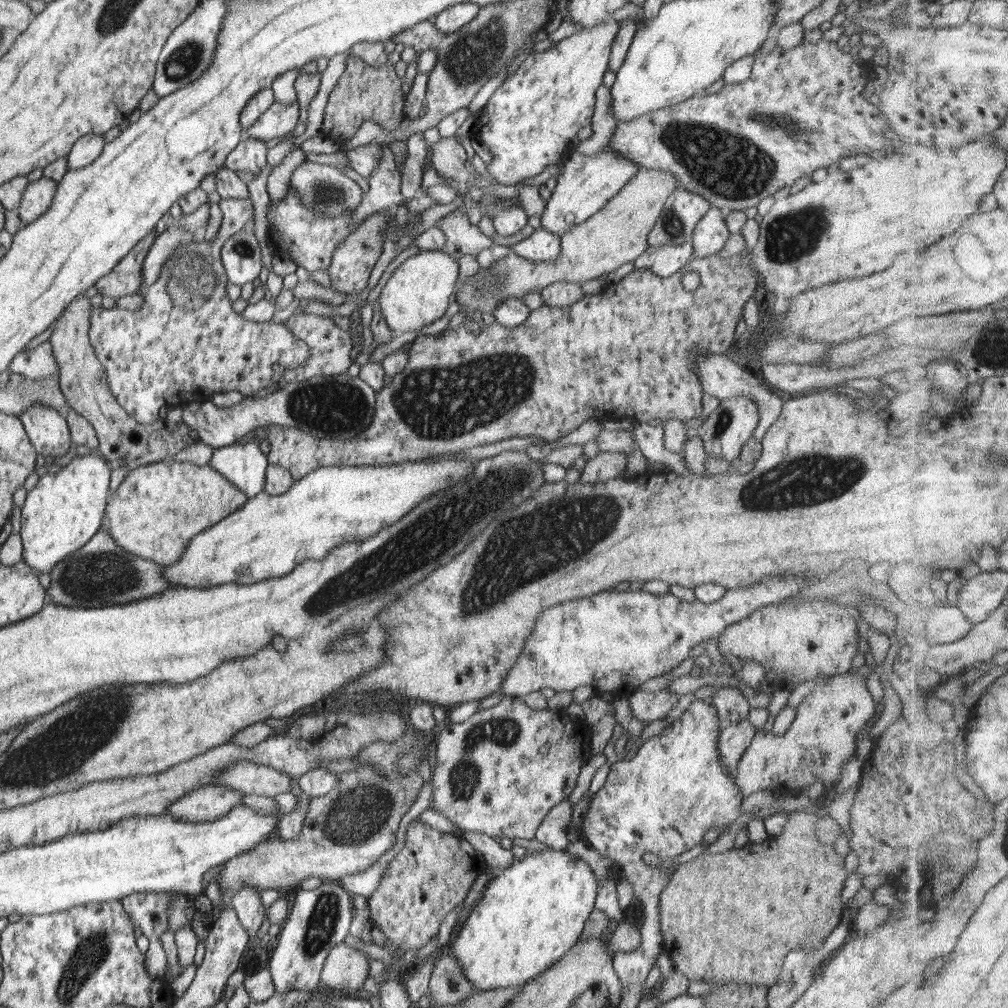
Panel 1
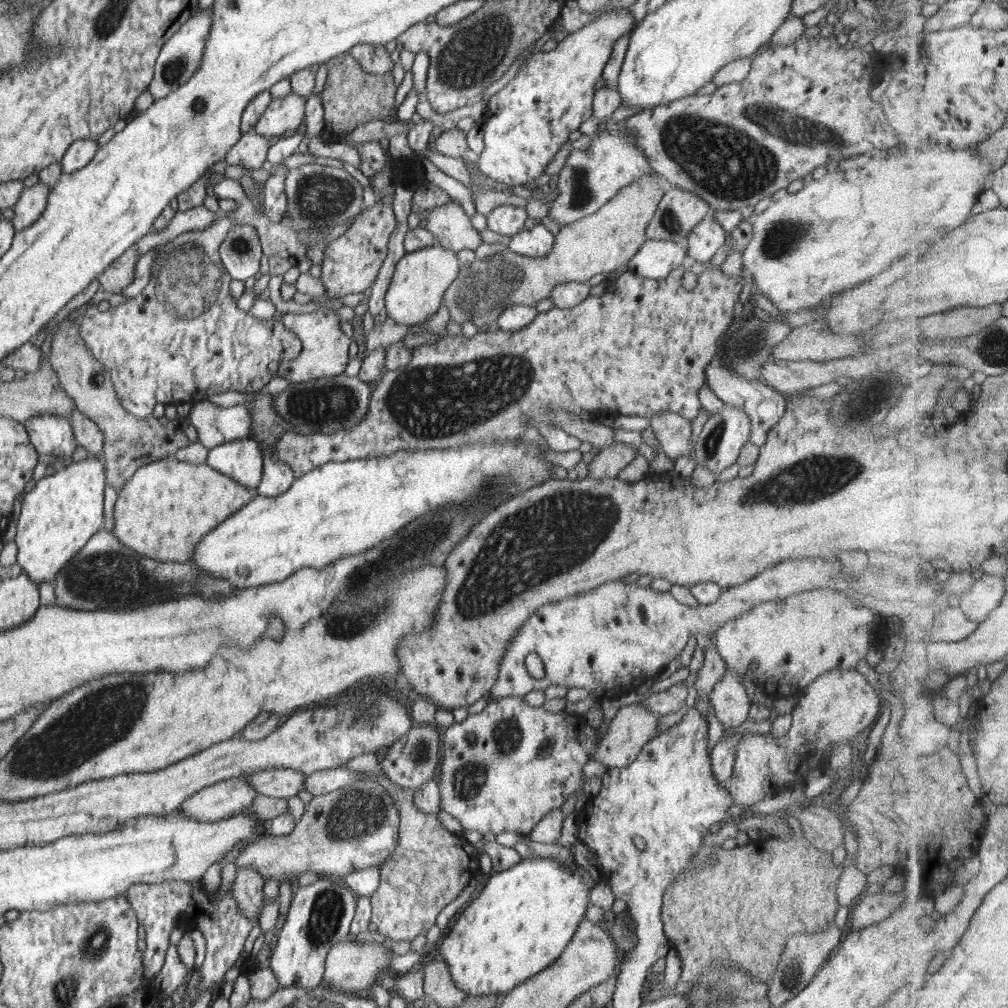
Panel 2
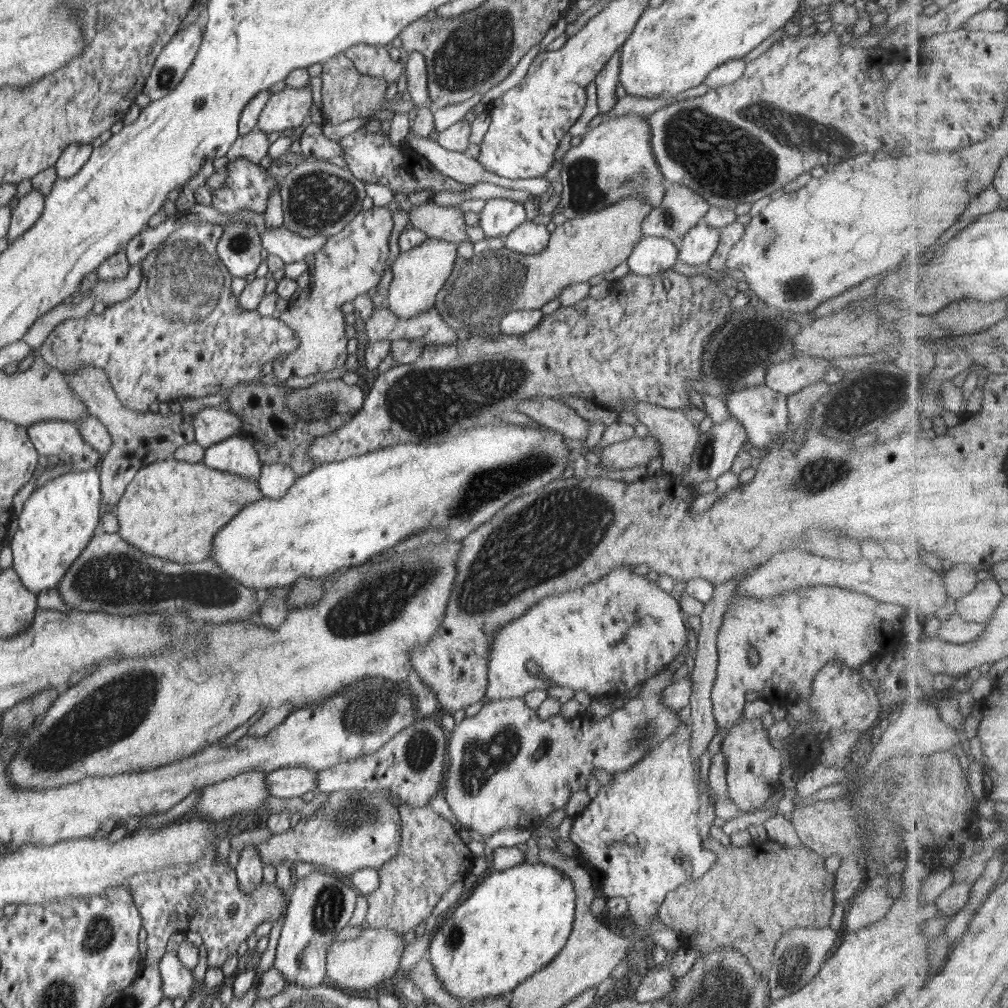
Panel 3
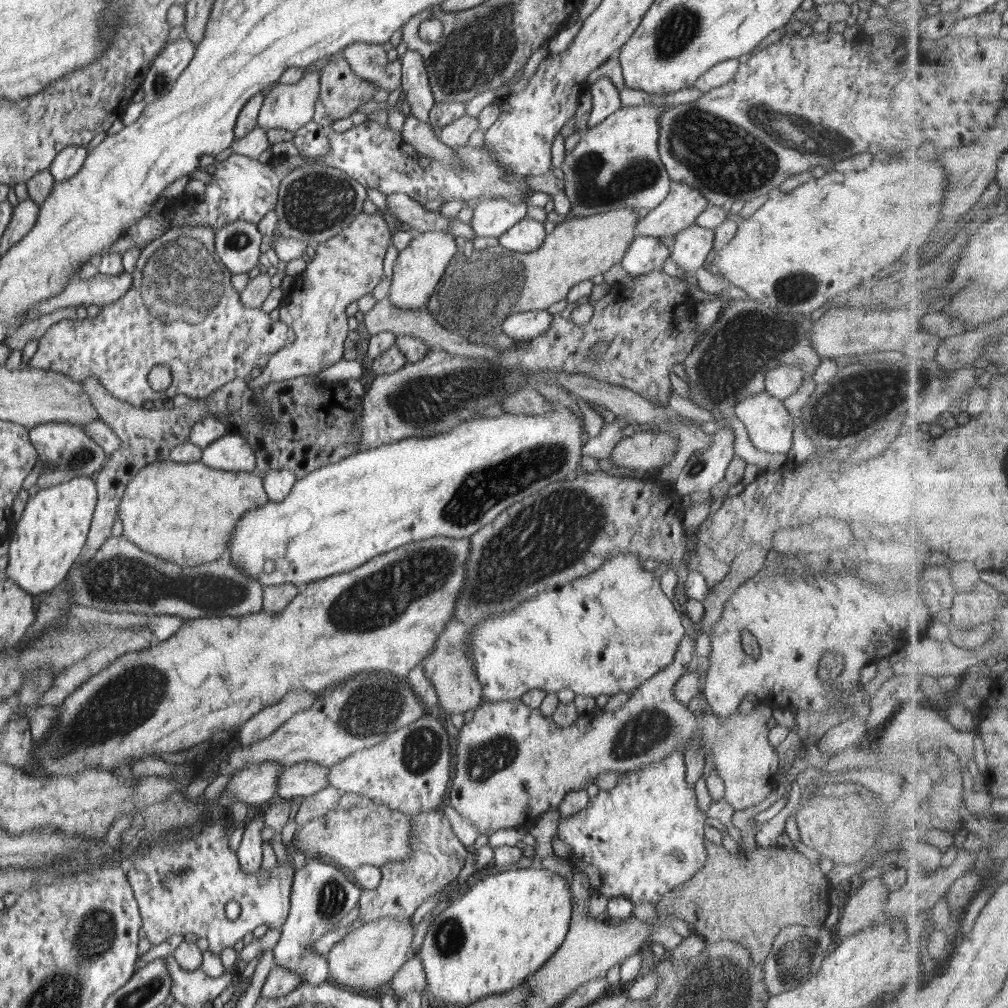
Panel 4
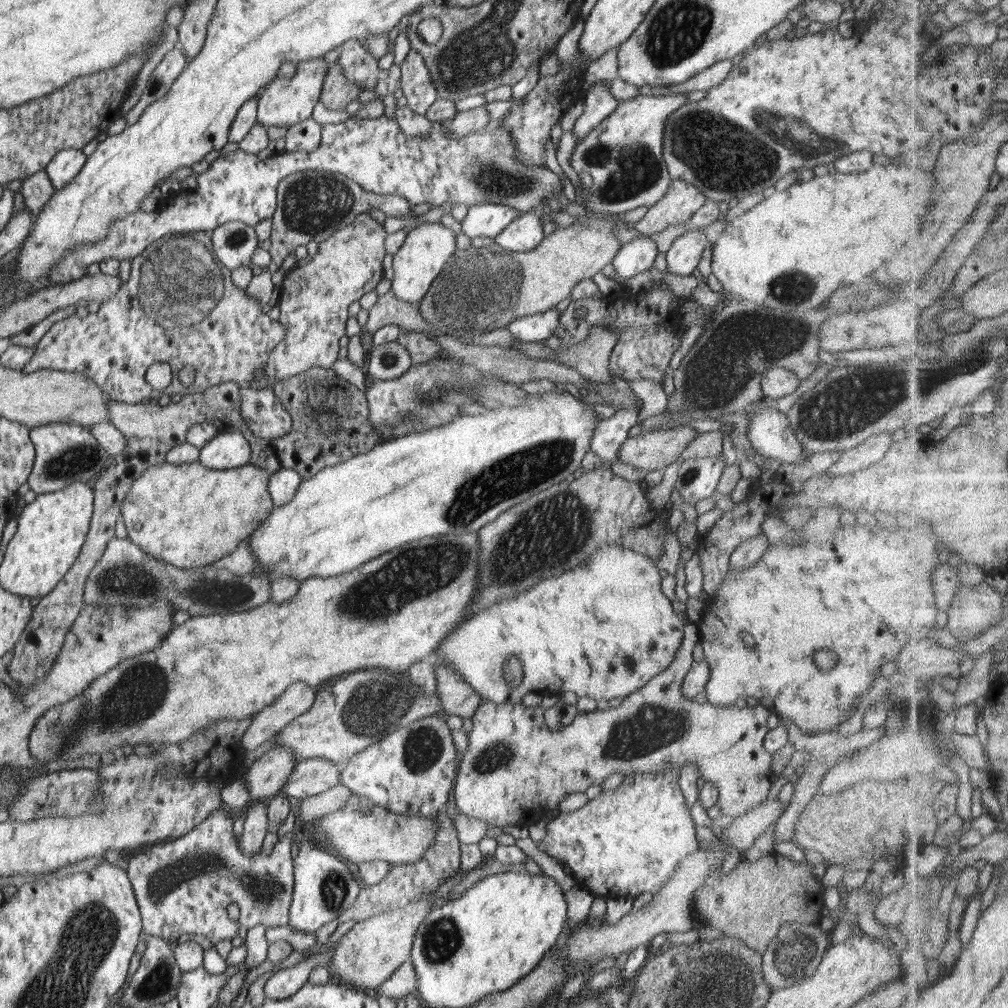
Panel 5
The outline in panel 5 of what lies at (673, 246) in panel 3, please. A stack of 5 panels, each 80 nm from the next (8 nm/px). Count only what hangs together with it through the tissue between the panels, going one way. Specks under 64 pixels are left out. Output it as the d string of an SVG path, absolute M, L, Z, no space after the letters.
M637 237L621 246L611 264L618 277L631 279L654 267L658 254L656 243L650 237Z

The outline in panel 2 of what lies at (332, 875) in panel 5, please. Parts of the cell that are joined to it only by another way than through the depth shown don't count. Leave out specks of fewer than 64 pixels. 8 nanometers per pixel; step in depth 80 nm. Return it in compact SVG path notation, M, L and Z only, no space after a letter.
M322 876L308 887L297 887L270 957L269 966L281 988L298 987L307 991L323 985L327 954L334 944L347 939L355 915L356 897L349 887L334 886Z

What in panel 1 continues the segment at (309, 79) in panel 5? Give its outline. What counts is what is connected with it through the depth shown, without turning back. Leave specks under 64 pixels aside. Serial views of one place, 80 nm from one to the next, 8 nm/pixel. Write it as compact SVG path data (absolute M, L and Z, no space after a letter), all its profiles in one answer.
M298 102L274 104L258 120L245 130L245 137L255 138L268 142L272 138L286 138L294 130L300 120L300 107Z

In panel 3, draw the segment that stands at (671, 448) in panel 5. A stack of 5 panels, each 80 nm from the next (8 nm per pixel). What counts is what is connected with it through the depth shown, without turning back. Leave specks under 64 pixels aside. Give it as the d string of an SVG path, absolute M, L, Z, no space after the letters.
M637 435L604 447L599 453L604 468L609 468L613 475L622 469L649 464L650 458L661 454L661 444L653 436L640 438Z

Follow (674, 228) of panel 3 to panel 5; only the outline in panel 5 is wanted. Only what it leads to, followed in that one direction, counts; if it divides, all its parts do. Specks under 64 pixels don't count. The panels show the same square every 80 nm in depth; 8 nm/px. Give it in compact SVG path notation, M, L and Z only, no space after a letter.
M671 179L666 194L654 205L648 209L646 215L631 226L642 232L642 234L656 234L666 230L668 226L676 226L690 221L690 217L698 212L698 209L705 203L704 193L684 180Z

